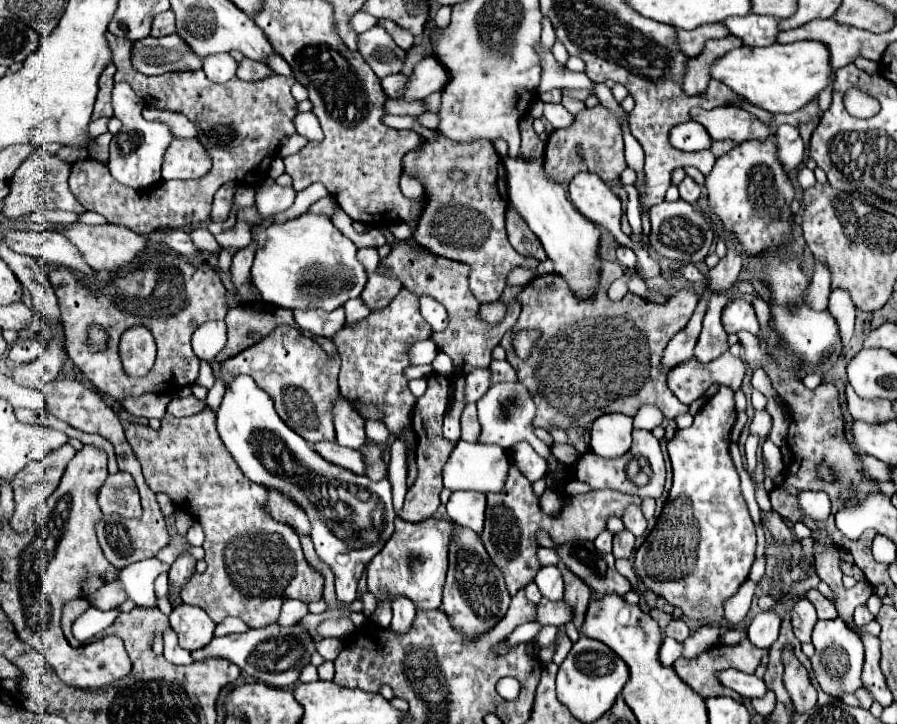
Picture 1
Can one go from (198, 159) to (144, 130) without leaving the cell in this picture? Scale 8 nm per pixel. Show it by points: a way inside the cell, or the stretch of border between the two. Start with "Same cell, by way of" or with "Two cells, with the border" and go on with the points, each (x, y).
Two cells, with the border (162, 180), (162, 163), (164, 162), (164, 155), (167, 151), (167, 148), (169, 148), (171, 142), (174, 142), (174, 139), (176, 137)

